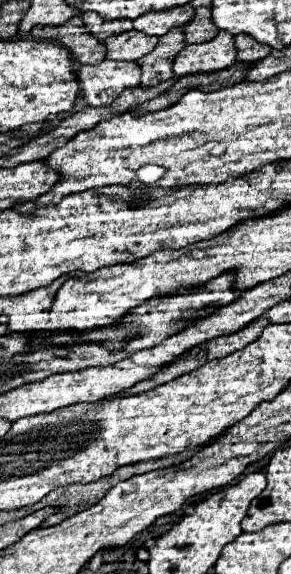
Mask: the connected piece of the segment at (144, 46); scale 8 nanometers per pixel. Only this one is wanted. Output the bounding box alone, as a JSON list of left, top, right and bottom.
[105,30,159,60]

